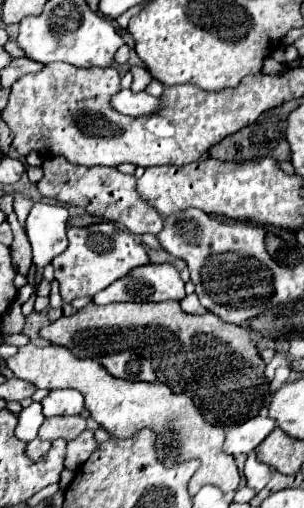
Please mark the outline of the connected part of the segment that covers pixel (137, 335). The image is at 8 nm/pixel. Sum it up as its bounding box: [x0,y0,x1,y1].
[39,301,271,427]

